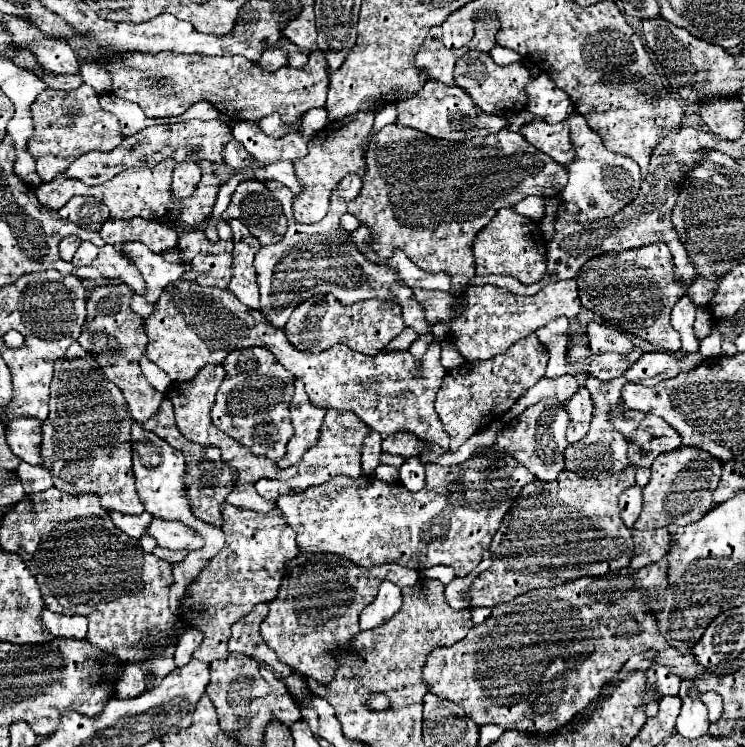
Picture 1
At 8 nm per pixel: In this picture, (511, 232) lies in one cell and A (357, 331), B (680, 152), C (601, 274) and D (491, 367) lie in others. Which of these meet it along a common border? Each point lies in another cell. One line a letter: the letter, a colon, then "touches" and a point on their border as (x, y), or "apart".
A: apart
B: touches (516, 277)
C: apart
D: apart

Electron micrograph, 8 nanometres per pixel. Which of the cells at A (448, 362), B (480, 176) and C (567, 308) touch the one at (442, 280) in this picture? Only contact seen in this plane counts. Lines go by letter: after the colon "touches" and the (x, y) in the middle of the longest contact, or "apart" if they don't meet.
A: apart
B: touches (430, 271)
C: touches (430, 289)

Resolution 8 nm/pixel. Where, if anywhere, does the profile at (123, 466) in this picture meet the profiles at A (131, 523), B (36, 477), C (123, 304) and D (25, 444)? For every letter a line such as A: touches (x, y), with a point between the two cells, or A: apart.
A: touches (126, 513)
B: touches (50, 472)
C: touches (119, 389)
D: touches (40, 443)

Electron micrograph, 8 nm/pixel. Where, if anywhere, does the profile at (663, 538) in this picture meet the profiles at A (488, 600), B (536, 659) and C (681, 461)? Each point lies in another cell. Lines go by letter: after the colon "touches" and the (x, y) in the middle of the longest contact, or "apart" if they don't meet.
A: touches (633, 545)
B: touches (646, 565)
C: touches (649, 529)

